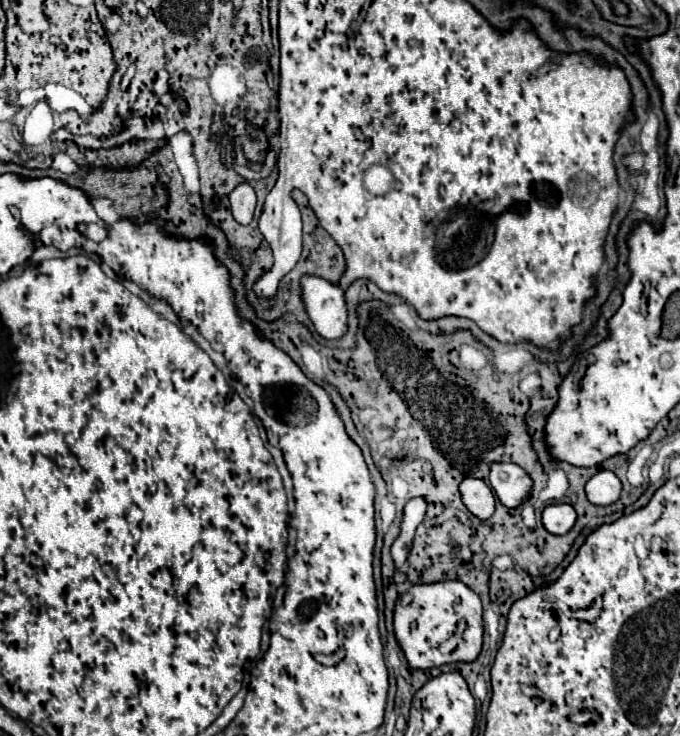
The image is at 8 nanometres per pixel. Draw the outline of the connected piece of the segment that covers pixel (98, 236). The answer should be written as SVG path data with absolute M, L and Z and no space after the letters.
M84 224L77 225L77 230L85 237L95 242L103 241L108 234L108 228L103 224Z

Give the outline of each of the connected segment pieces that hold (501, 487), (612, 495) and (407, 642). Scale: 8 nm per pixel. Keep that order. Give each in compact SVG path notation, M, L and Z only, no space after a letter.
M495 463L495 465L491 465L489 483L493 485L493 493L497 495L497 499L507 509L517 509L519 505L523 505L529 499L529 493L531 493L531 487L533 487L531 477L519 465L515 465L515 463Z
M599 471L585 487L587 499L593 505L611 505L621 495L621 481L613 471Z
M397 573L399 601L395 603L395 639L405 653L409 667L427 669L455 661L475 661L483 643L483 607L475 591L461 581L407 585L405 575Z

